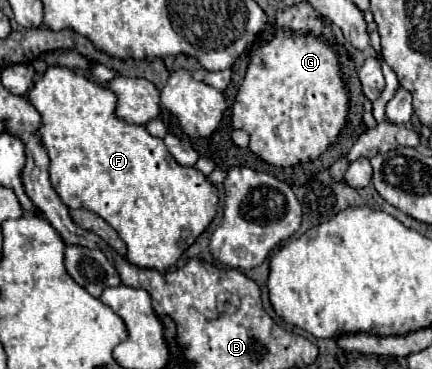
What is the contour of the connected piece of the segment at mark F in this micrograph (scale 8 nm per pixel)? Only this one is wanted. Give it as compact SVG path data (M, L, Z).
M50 67L28 93L30 103L42 115L40 139L50 157L50 181L62 203L70 209L88 209L112 225L126 243L128 263L144 269L164 273L180 255L196 241L196 237L210 225L218 207L218 189L206 175L194 167L180 167L164 147L164 141L152 137L144 125L124 123L116 117L116 95L104 85L94 83L86 75L66 69Z

